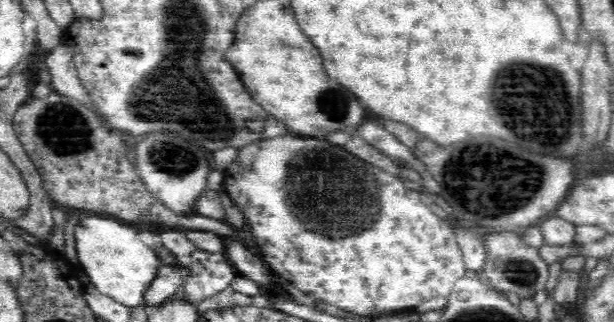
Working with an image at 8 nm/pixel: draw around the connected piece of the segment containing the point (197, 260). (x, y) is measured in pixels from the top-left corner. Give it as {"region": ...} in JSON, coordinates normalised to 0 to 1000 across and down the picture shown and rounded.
{"region":[[[324,770],[300,801],[300,832],[306,854],[300,901],[318,944],[373,891],[386,854],[375,817],[358,811]]]}

